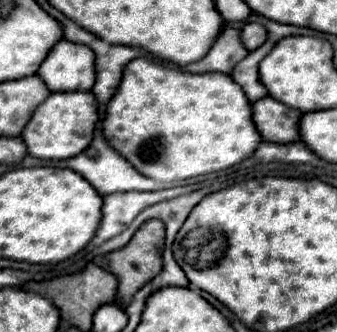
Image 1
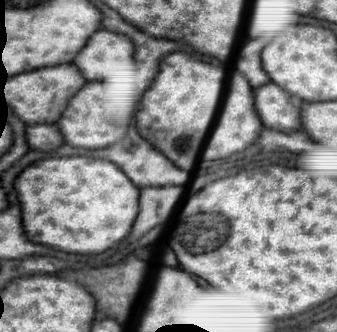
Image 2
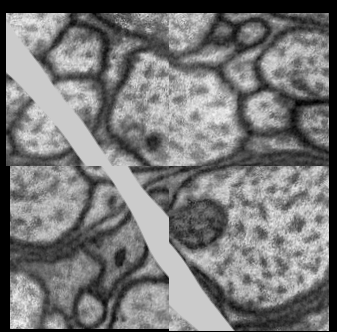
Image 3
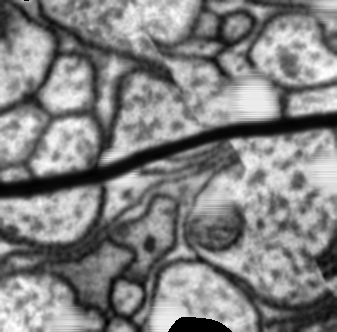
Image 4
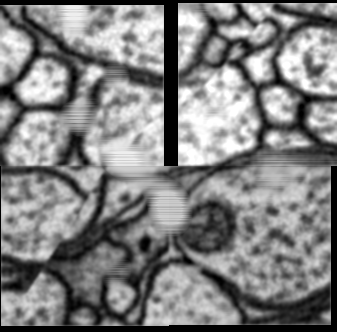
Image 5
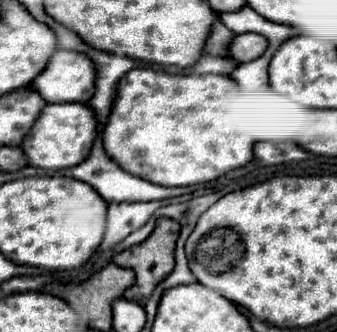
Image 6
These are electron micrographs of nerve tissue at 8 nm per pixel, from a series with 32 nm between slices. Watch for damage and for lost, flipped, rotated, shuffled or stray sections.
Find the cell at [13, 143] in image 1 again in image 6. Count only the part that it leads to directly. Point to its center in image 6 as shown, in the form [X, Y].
[9, 159]

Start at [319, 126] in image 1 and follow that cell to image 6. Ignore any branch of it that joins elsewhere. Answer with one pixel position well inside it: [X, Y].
[325, 133]

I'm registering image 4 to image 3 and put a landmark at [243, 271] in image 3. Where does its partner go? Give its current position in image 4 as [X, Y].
[270, 267]

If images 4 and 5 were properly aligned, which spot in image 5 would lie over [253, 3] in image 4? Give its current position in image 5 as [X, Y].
[282, 12]

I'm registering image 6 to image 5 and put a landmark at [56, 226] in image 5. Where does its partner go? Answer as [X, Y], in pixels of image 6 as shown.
[78, 231]

